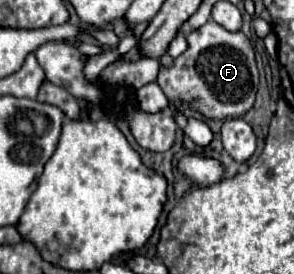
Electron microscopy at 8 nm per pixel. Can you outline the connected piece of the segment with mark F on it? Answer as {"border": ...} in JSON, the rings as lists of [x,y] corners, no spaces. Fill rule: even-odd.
{"border":[[[210,19],[200,29],[186,35],[186,41],[188,41],[188,49],[180,57],[174,59],[172,67],[164,67],[160,64],[157,83],[166,93],[168,101],[176,107],[178,107],[178,101],[188,103],[192,109],[196,109],[198,113],[202,113],[208,119],[230,119],[230,117],[244,115],[254,105],[256,89],[258,89],[258,69],[256,69],[256,61],[254,61],[254,49],[250,45],[248,37],[242,31],[232,33]]]}

